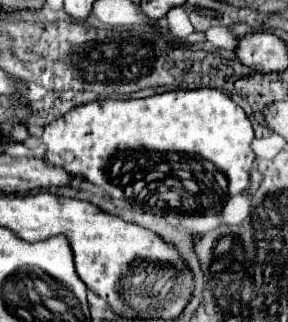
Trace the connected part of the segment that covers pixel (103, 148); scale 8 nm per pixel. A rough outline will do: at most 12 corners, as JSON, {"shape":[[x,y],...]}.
{"shape":[[219,89],[95,99],[27,137],[111,199],[217,215],[253,127]]}

